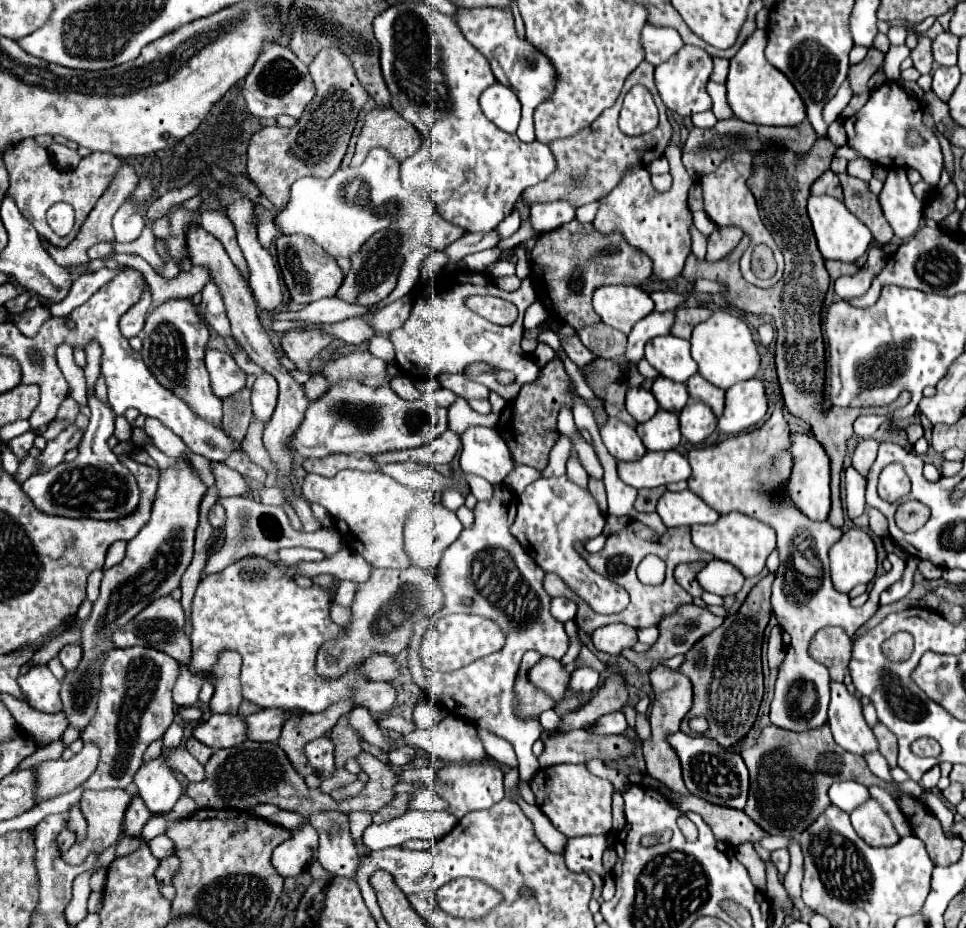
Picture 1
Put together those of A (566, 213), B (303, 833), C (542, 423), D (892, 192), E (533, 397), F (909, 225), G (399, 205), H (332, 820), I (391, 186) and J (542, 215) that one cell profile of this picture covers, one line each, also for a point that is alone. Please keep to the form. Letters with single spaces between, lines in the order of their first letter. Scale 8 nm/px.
A J
B
C E
D F
G I
H

